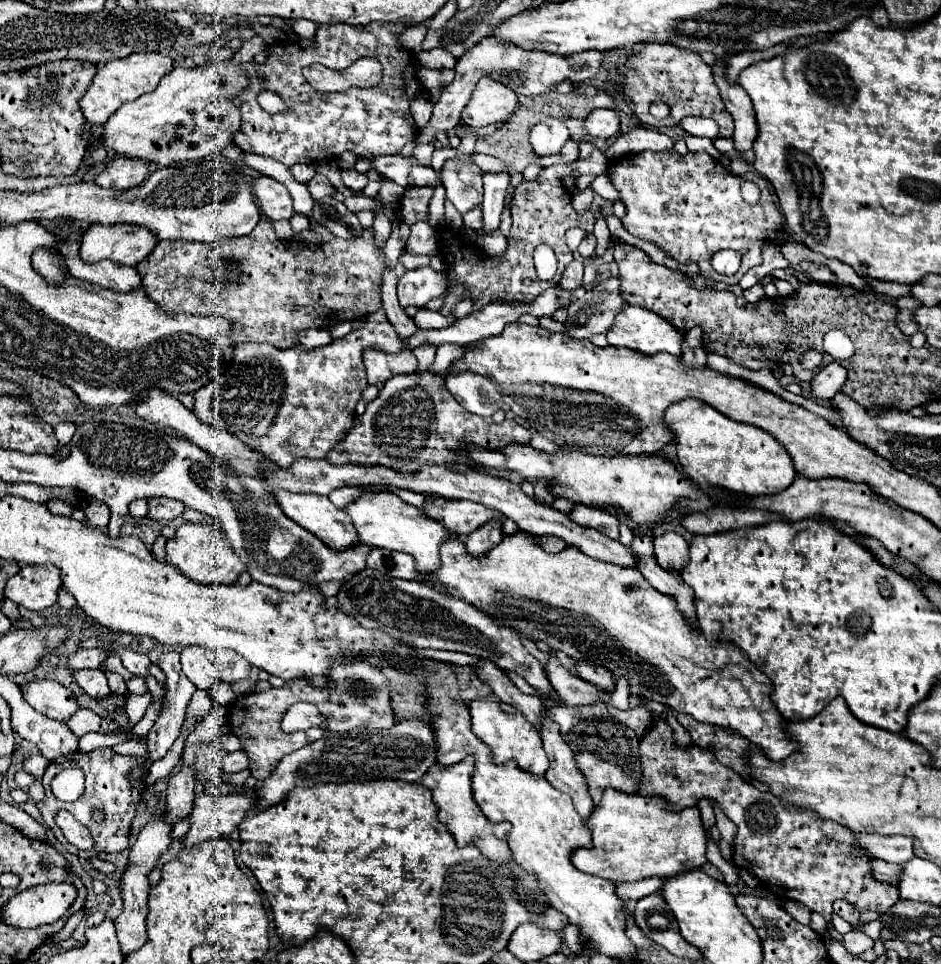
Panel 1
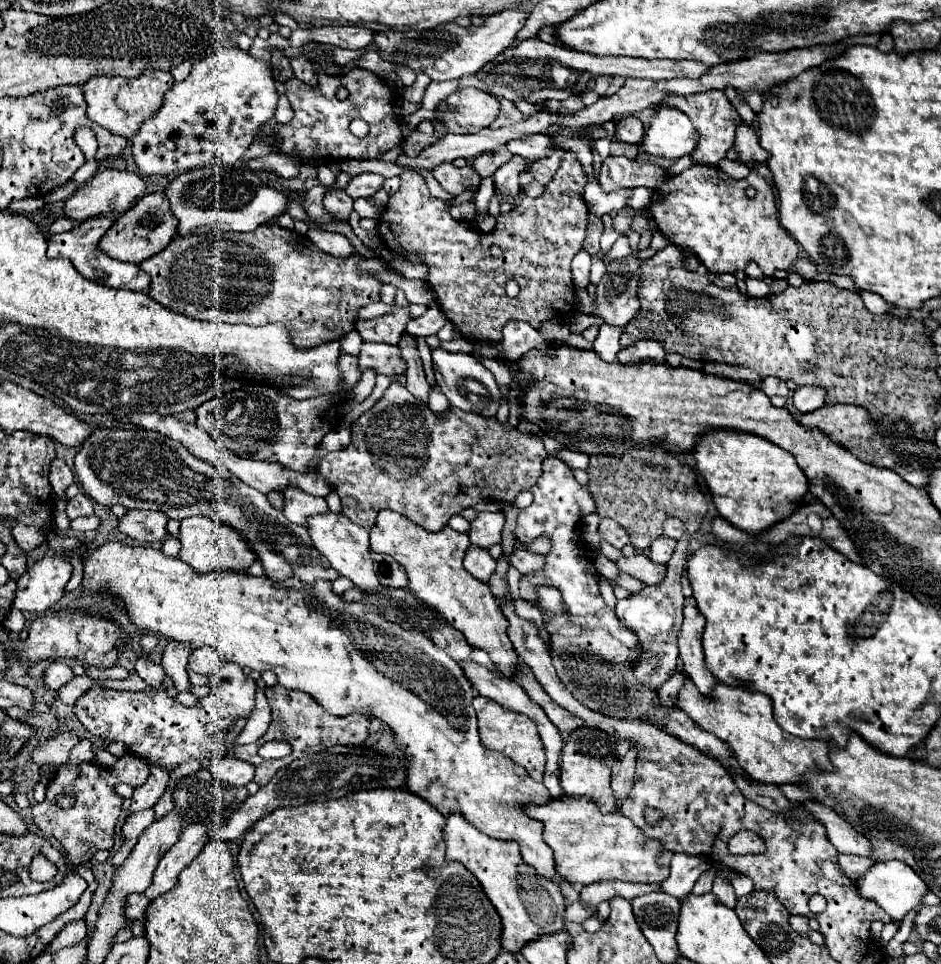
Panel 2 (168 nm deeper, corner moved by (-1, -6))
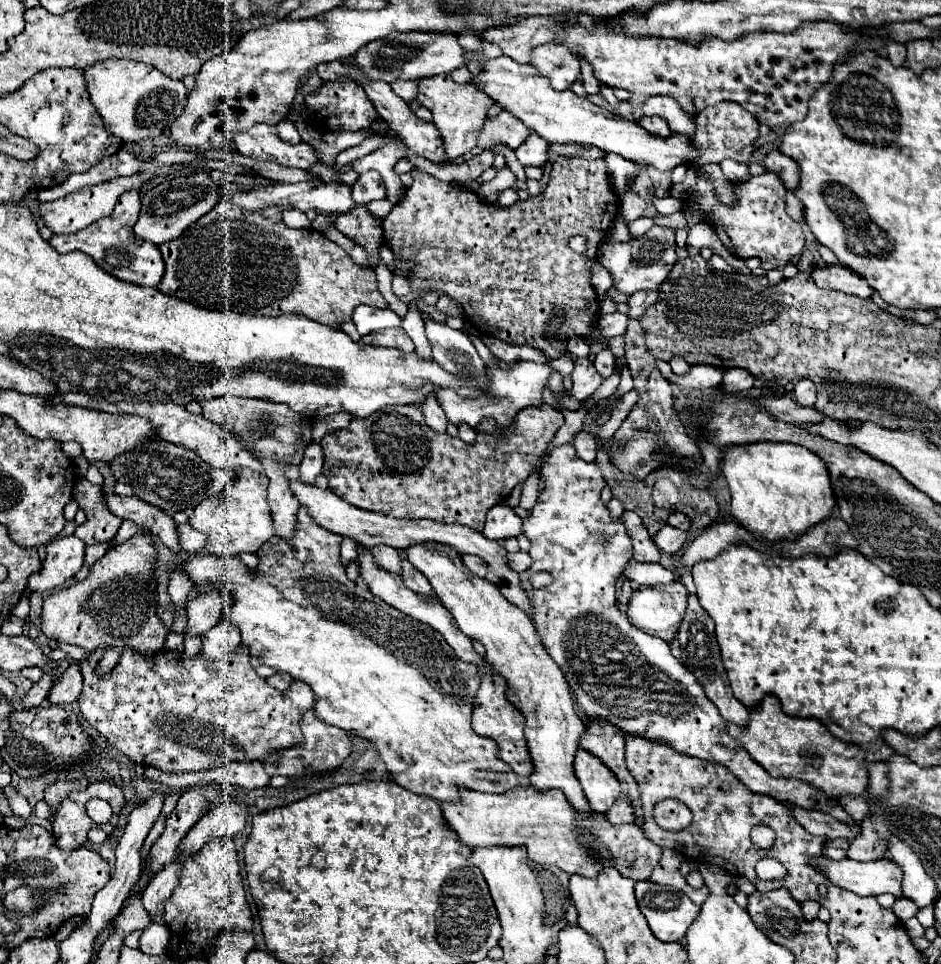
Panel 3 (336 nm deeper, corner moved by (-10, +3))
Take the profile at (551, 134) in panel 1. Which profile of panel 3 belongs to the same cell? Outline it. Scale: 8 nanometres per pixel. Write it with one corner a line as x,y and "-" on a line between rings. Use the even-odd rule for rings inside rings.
500,112
492,120
486,120
478,136
478,148
490,150
494,144
504,144
516,150
530,134
532,130
528,130
520,120
510,118
508,112

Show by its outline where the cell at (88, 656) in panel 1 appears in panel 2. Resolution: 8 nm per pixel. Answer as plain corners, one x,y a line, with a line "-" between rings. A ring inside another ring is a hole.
55,661
47,671
45,671
45,683
51,687
51,689
59,689
63,687
67,681
71,681
75,677
73,669
63,663
63,661

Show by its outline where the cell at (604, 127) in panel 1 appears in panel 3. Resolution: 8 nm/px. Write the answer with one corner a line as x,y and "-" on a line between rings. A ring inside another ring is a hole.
642,116
642,118
638,120
638,124
640,124
644,130
648,130
650,134
654,134
654,136
666,138
666,136
672,134
670,128
668,128
668,124
666,124
666,120
662,120
660,116

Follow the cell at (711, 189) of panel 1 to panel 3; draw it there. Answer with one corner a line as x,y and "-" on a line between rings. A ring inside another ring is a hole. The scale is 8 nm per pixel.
764,172
762,176
754,176
744,184
734,184
738,194
736,206
722,206
718,204
716,196
712,194
712,186
708,180
698,178
698,184
690,196
692,204
704,212
706,218
714,220
718,226
724,226
730,240
736,246
736,252
742,258
760,258
762,268
778,270
784,268
790,258
800,256
804,250
804,228
796,220
786,214
786,188
782,186
780,178
774,172

